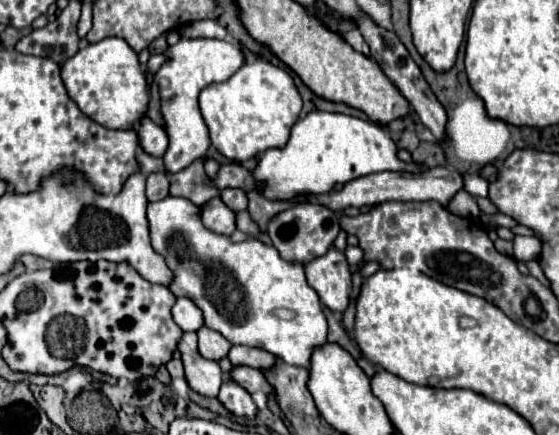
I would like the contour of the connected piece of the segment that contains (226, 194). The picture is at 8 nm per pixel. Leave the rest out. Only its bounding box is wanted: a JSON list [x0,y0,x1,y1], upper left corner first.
[220,189,248,211]

